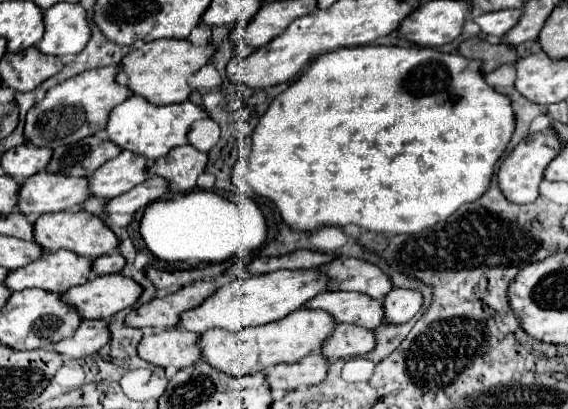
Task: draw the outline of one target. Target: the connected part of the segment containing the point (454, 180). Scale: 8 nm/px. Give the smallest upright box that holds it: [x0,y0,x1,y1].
[245,47,515,233]

